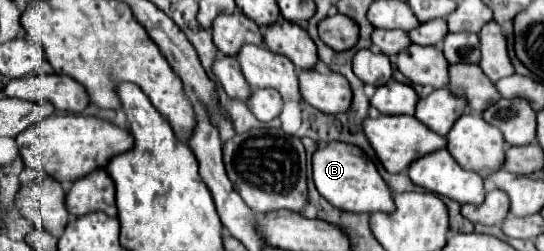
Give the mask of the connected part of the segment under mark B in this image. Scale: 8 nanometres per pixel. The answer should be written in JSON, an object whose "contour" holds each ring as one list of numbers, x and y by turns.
{"contour":[[330,142,328,146,316,150,312,158,312,168,314,168,314,184,318,192,324,198,328,198,332,206,340,206,340,210,352,210,364,214,372,214,376,210,390,214,392,210,396,210,388,184,378,174,376,164,358,146,348,146,344,142]]}

